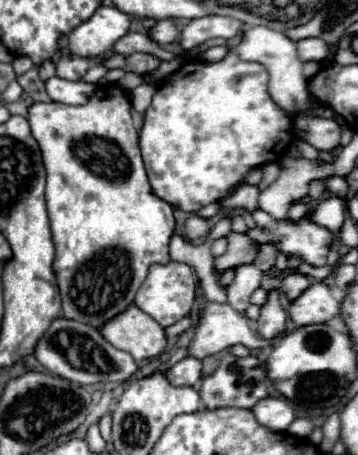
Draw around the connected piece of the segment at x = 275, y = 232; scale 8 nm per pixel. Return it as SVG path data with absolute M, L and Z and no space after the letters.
M254 209L252 213L254 221L256 221L256 229L248 229L248 237L252 237L258 245L274 245L280 253L284 253L286 257L296 257L312 267L324 267L328 261L328 251L332 247L332 233L314 223L312 221L312 211L308 211L300 221L292 221L292 219L274 219L272 215L268 215L266 211L262 209Z

